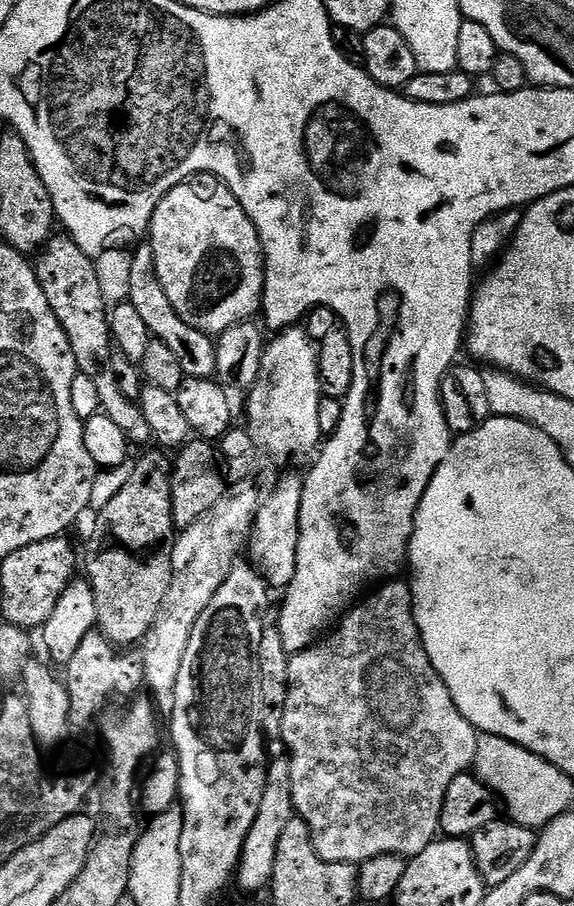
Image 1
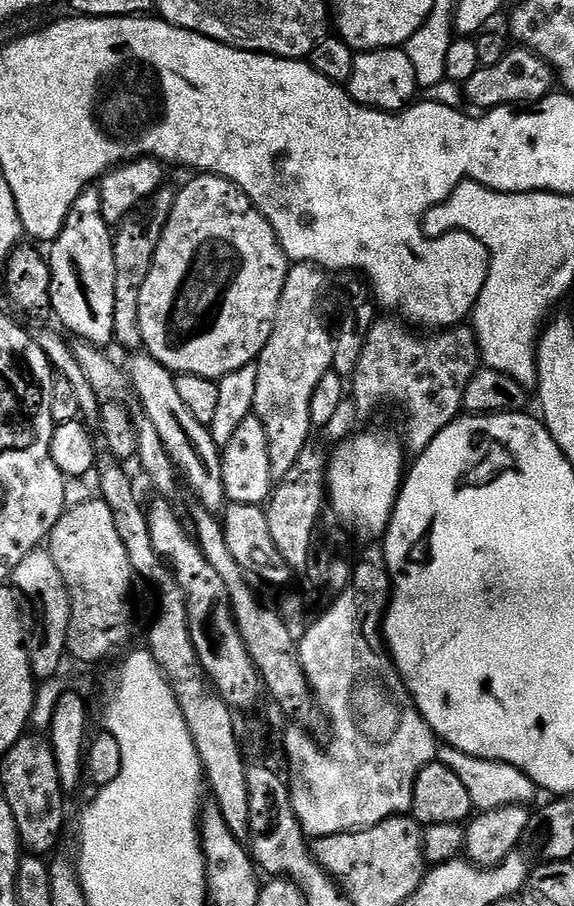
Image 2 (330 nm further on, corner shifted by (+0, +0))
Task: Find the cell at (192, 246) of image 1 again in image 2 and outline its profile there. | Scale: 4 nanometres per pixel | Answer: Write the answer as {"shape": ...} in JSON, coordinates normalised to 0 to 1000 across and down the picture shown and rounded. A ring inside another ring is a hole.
{"shape":[[[341,192],[336,195],[336,199],[321,209],[307,212],[307,222],[300,228],[293,248],[282,258],[275,276],[268,280],[265,296],[247,316],[240,351],[247,355],[247,373],[256,392],[265,393],[303,413],[338,413],[361,419],[382,421],[383,416],[401,413],[408,408],[422,408],[422,404],[449,397],[453,389],[472,371],[479,343],[484,342],[486,329],[491,328],[491,318],[498,315],[505,288],[491,276],[470,245],[439,226],[439,221],[413,203],[404,203],[394,196],[368,192]]]}

